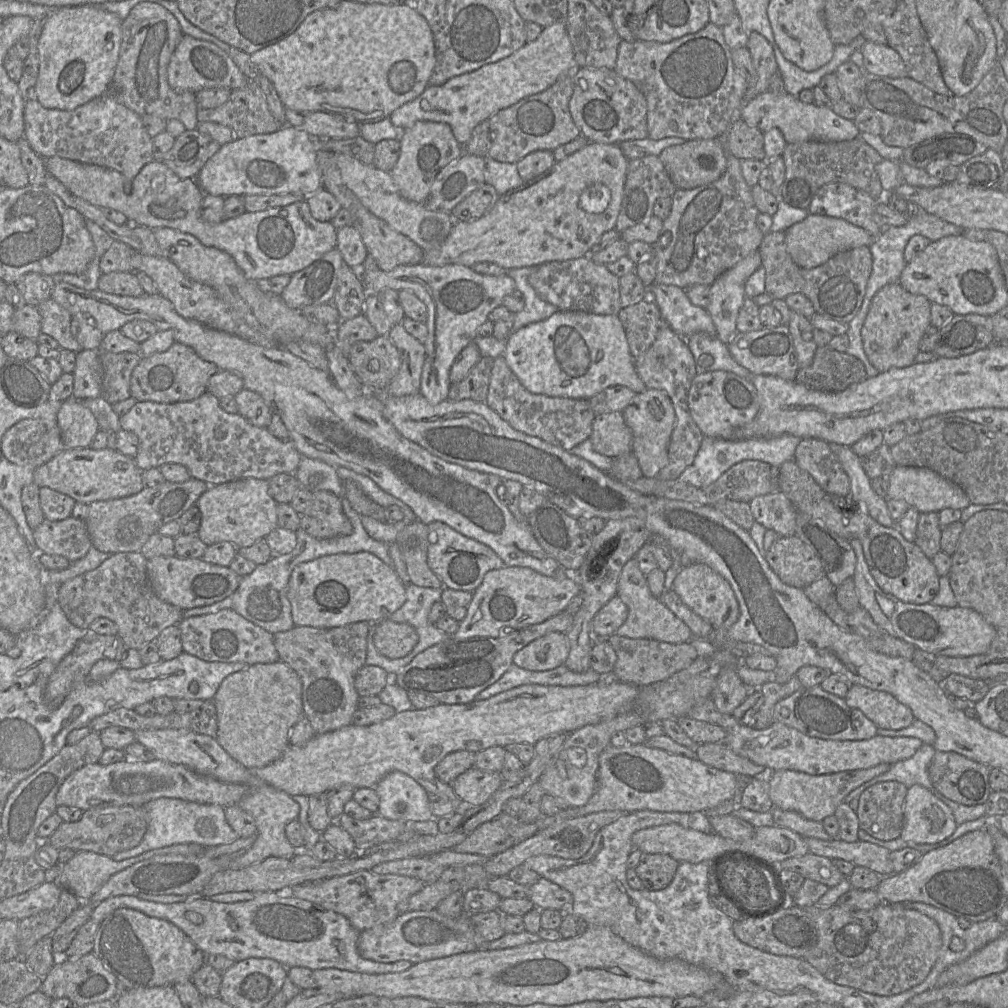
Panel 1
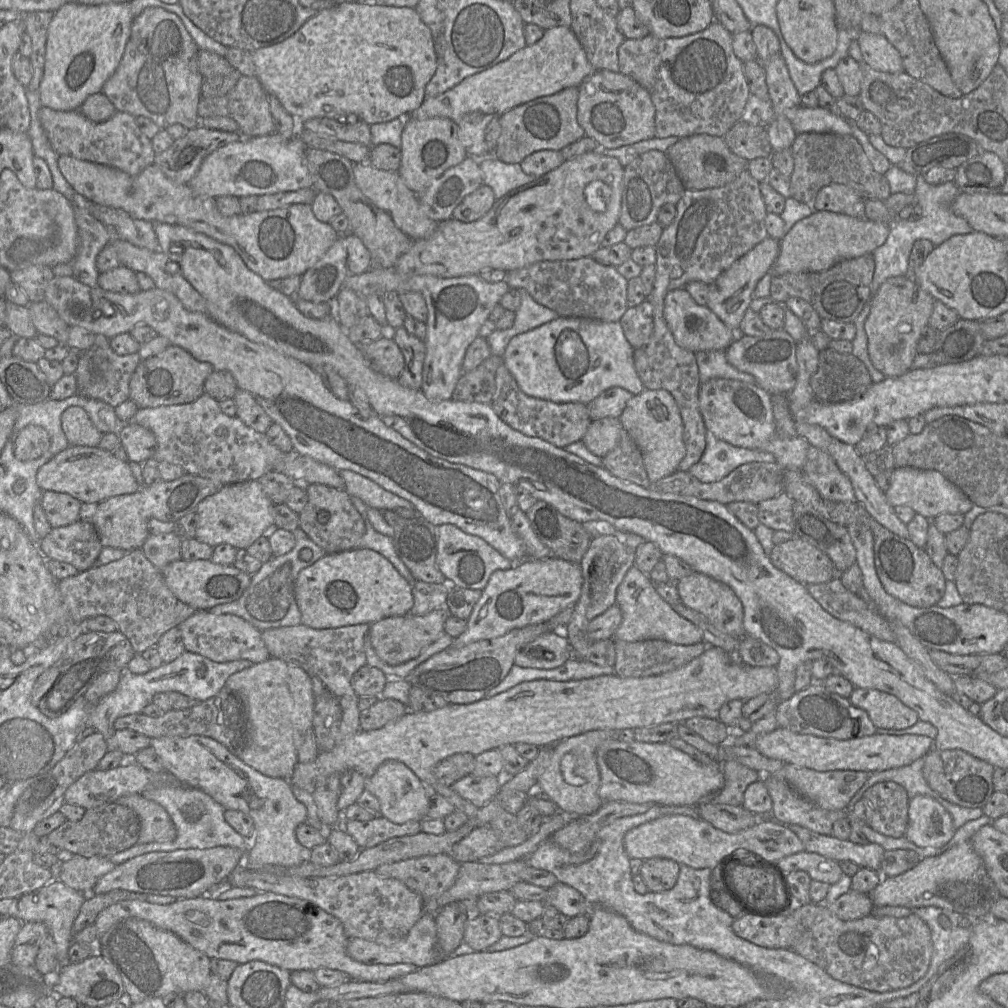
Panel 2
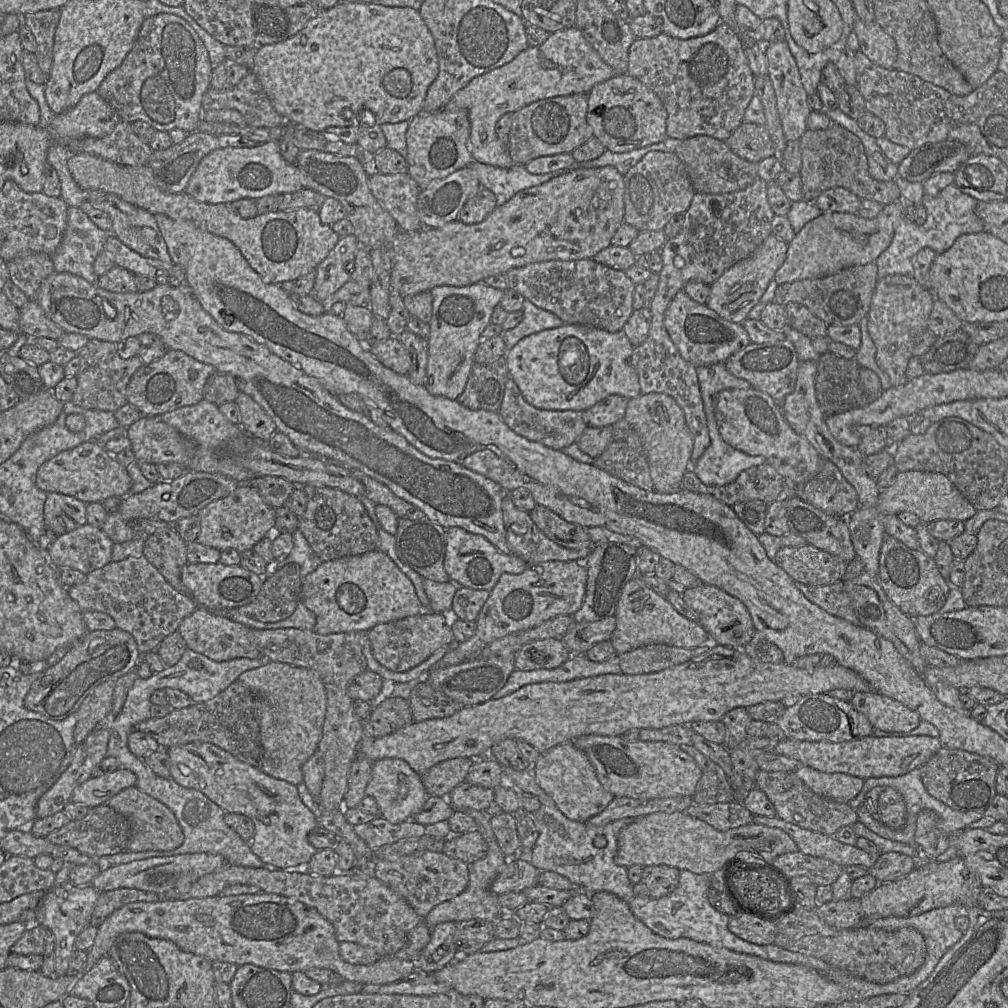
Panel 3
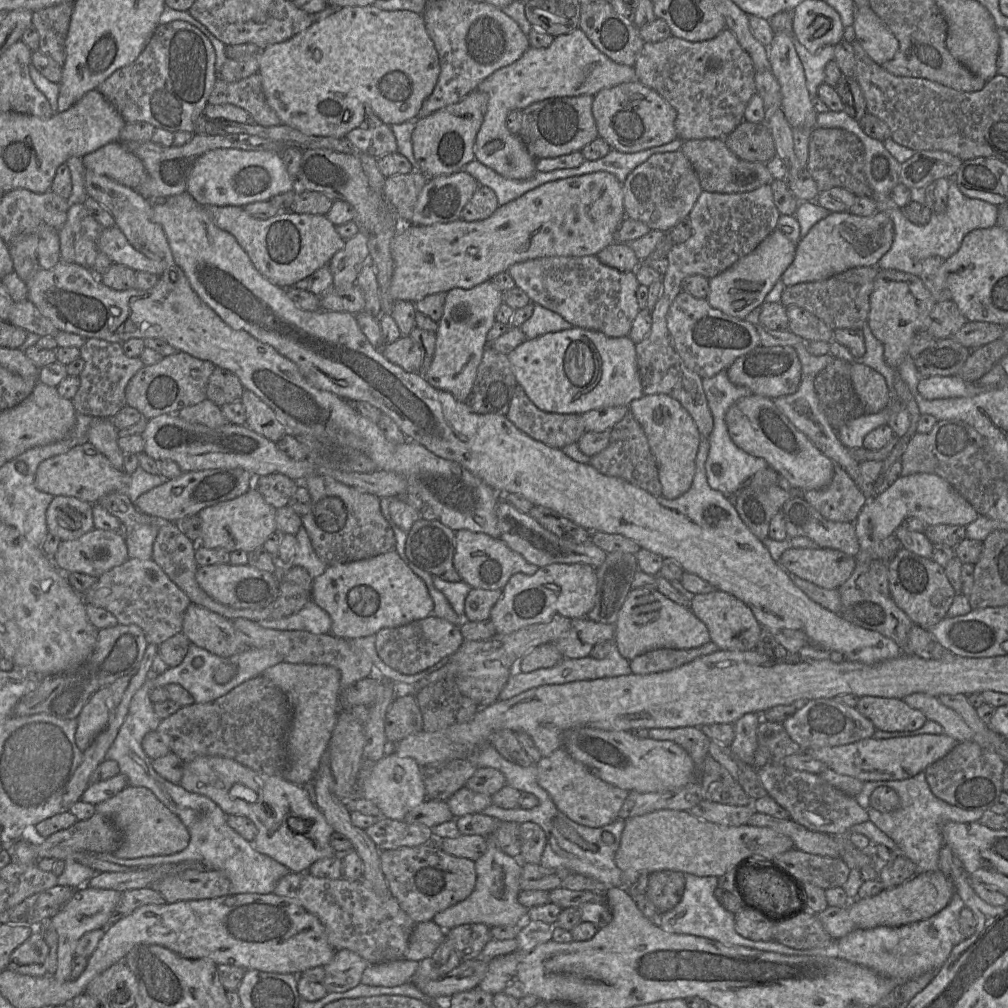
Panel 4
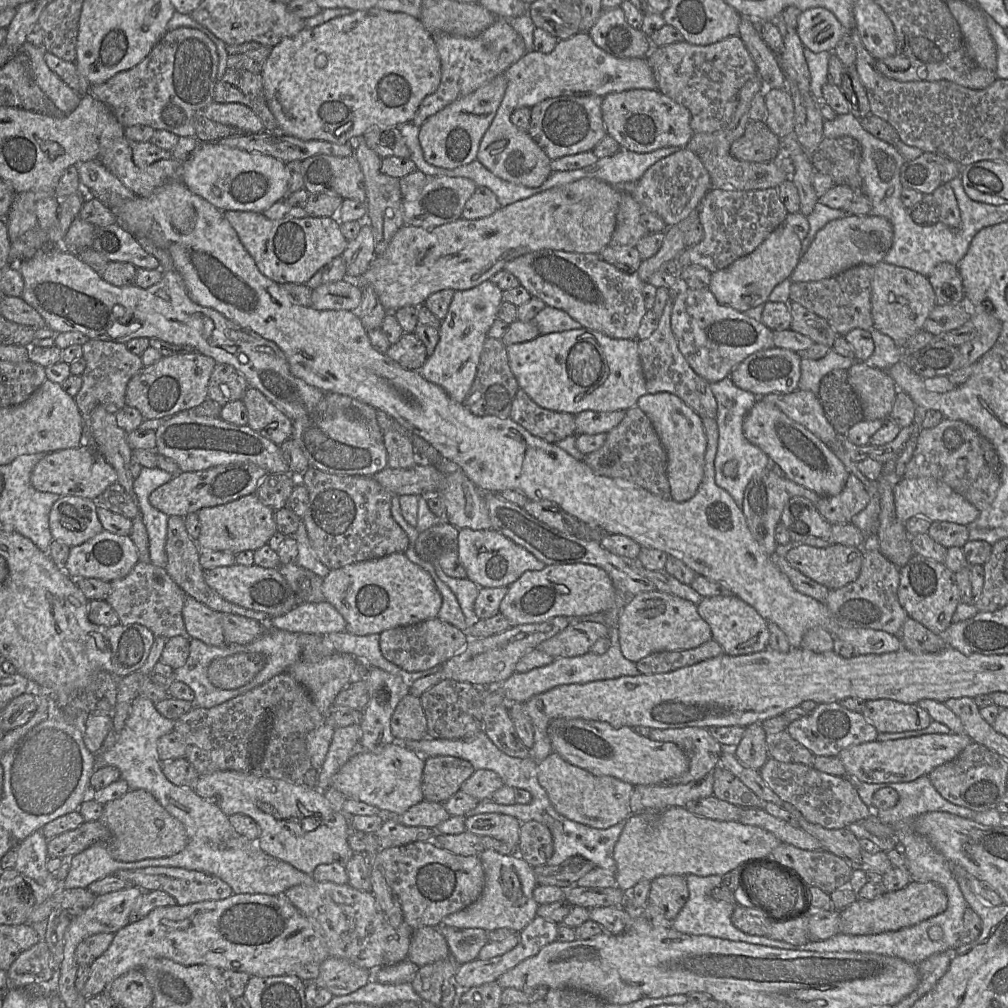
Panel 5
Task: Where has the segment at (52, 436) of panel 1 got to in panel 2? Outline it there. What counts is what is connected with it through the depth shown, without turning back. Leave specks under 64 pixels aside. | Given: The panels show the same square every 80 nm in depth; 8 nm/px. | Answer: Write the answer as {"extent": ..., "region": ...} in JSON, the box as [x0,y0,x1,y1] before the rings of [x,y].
{"extent":[12,425,50,461],"region":[[[27,425],[12,437],[14,456],[20,461],[41,457],[50,447],[48,432],[41,426]]]}

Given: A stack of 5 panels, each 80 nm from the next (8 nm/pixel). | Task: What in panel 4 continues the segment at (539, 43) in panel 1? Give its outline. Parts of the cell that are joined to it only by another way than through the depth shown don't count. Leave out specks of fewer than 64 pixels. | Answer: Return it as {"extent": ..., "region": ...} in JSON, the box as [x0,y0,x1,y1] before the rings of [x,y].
{"extent":[474,28,637,179],"region":[[[579,28],[555,37],[547,48],[529,47],[518,60],[489,75],[474,90],[489,95],[487,110],[474,144],[475,159],[506,178],[529,179],[536,172],[536,159],[529,154],[521,138],[507,129],[505,121],[511,111],[523,110],[548,98],[594,96],[602,89],[637,81],[634,67],[612,61]]]}

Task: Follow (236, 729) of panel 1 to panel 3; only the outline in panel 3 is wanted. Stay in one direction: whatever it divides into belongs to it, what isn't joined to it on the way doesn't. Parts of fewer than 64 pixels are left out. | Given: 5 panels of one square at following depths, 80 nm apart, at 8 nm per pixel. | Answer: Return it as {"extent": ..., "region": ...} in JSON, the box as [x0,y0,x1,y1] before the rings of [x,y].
{"extent":[237,661,327,786],"region":[[[269,661],[264,666],[243,672],[237,681],[261,697],[260,732],[263,756],[259,769],[273,778],[298,786],[303,782],[302,766],[317,751],[322,737],[327,697],[319,674],[307,668]]]}

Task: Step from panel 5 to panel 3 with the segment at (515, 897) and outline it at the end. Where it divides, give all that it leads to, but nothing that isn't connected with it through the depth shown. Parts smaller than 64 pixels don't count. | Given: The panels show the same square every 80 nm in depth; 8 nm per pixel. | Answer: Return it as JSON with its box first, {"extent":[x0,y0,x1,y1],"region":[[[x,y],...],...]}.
{"extent":[424,809,508,927],"region":[[[469,809],[464,811],[472,817],[476,823],[476,829],[480,832],[488,846],[485,857],[469,864],[469,884],[468,887],[454,898],[444,901],[435,906],[424,918],[429,927],[443,922],[460,922],[470,919],[483,919],[490,922],[497,922],[507,913],[498,900],[498,895],[491,890],[491,886],[500,870],[507,863],[508,859],[500,849],[494,832],[491,827],[491,815],[486,811]]]}

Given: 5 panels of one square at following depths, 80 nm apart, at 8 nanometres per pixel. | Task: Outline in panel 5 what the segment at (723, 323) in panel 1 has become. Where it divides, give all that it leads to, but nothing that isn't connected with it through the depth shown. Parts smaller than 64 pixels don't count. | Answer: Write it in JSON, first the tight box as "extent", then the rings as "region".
{"extent":[709,223,802,312],"region":[[[783,223],[752,253],[737,259],[728,267],[711,275],[709,289],[719,304],[745,312],[768,301],[772,290],[789,279],[800,260],[802,242],[791,226]]]}

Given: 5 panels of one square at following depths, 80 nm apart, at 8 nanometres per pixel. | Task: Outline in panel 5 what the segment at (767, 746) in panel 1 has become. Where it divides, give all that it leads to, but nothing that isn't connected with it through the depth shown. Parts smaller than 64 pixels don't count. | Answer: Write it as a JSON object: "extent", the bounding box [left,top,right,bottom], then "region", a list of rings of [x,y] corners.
{"extent":[839,734,970,783],"region":[[[925,734],[897,740],[871,741],[853,745],[839,752],[848,778],[857,783],[905,783],[927,775],[937,766],[956,758],[970,743],[965,734]]]}

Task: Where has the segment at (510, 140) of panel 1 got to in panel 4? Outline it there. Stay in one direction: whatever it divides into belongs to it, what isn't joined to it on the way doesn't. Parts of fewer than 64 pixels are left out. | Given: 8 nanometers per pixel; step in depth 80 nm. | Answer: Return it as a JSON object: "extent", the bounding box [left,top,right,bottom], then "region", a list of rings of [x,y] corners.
{"extent":[518,95,598,159],"region":[[[593,95],[554,97],[535,102],[522,111],[518,136],[535,159],[555,158],[580,151],[598,137],[592,114]]]}

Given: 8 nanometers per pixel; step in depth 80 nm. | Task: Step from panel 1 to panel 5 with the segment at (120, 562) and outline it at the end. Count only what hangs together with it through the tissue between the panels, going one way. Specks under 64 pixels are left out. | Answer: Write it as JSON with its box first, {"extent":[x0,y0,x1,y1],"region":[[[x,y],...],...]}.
{"extent":[106,561,188,639],"region":[[[139,561],[127,576],[110,582],[110,587],[106,602],[117,613],[119,624],[141,624],[148,628],[155,637],[167,639],[188,635],[182,616],[187,594],[174,582],[164,568]]]}

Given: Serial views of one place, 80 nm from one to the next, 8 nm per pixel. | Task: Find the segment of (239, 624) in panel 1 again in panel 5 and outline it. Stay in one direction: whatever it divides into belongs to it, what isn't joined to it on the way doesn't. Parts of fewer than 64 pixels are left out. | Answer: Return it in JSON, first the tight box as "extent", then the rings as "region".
{"extent":[182,595,236,647],"region":[[[188,595],[184,602],[184,606],[182,609],[182,616],[183,616],[183,620],[184,620],[184,624],[185,624],[185,629],[188,634],[187,636],[189,638],[198,639],[207,645],[217,646],[217,647],[225,646],[225,644],[236,644],[236,643],[227,643],[225,641],[223,629],[222,629],[222,625],[221,625],[221,612],[210,609],[203,603],[195,600],[194,598],[192,598]]]}

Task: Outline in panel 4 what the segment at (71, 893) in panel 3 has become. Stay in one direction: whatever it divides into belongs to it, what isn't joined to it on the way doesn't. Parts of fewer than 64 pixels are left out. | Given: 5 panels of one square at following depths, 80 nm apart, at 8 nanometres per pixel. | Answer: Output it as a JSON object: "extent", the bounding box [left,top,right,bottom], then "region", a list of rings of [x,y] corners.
{"extent":[50,885,121,982],"region":[[[83,885],[77,888],[71,899],[50,918],[58,934],[57,968],[54,973],[57,981],[64,982],[71,979],[72,963],[79,939],[89,931],[107,927],[121,896],[120,891]]]}

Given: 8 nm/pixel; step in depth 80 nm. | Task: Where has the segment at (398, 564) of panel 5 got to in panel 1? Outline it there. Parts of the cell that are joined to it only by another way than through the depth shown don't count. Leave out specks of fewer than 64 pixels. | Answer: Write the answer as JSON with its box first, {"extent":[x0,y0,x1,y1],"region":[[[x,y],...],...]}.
{"extent":[286,553,406,628],"region":[[[337,553],[298,564],[290,575],[286,595],[291,603],[295,626],[333,628],[360,621],[380,622],[388,619],[405,603],[406,584],[400,580],[393,567],[373,553]]]}

